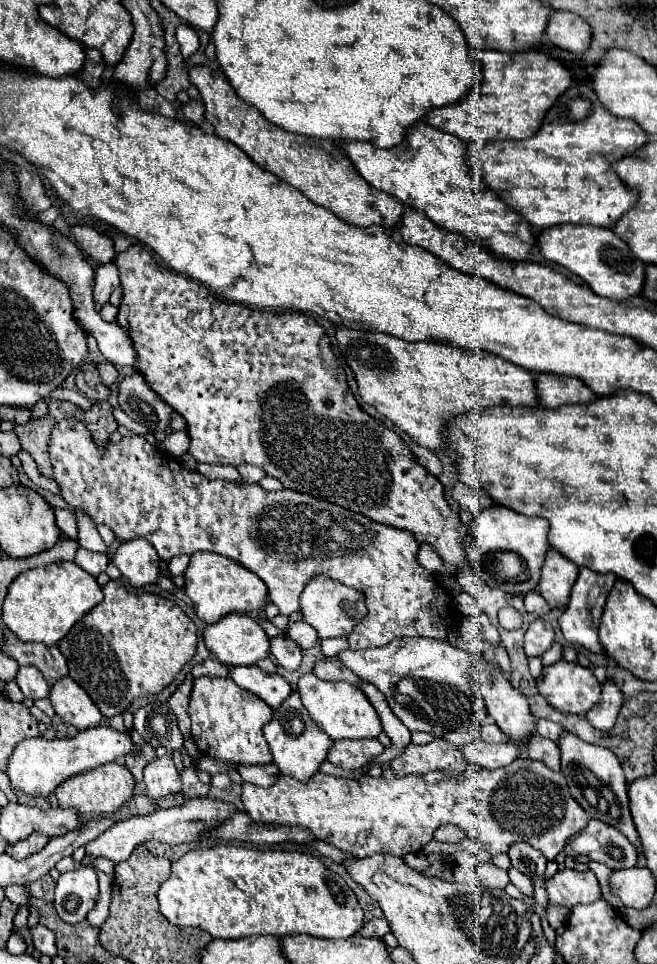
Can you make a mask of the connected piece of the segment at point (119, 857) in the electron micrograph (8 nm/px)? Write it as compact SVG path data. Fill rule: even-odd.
M209 796L189 798L181 806L175 806L175 808L169 808L169 810L159 810L159 812L155 812L151 816L133 816L133 818L117 822L115 826L111 826L101 836L97 836L93 842L87 844L87 854L105 856L111 862L123 862L125 858L129 858L129 854L133 852L133 848L137 844L143 844L145 840L157 838L157 840L167 842L167 844L193 842L201 834L205 834L207 830L211 830L213 826L225 822L227 816L235 814L235 812L237 812L237 806L231 804L231 802L225 802L225 800L215 800L215 798L209 798Z

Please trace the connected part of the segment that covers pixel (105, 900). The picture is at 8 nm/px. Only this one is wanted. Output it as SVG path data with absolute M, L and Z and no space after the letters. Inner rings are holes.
M95 870L99 876L99 900L97 906L87 914L87 920L93 926L101 926L101 922L107 918L109 914L109 906L111 906L111 876Z

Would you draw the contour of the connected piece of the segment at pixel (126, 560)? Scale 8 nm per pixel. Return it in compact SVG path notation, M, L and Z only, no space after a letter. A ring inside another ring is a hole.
M143 538L123 542L113 554L111 562L121 570L121 574L129 580L131 586L153 584L159 578L159 556L153 550L153 544Z

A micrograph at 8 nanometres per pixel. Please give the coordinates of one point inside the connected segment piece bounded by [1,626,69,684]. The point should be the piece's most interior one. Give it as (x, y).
(50, 661)

